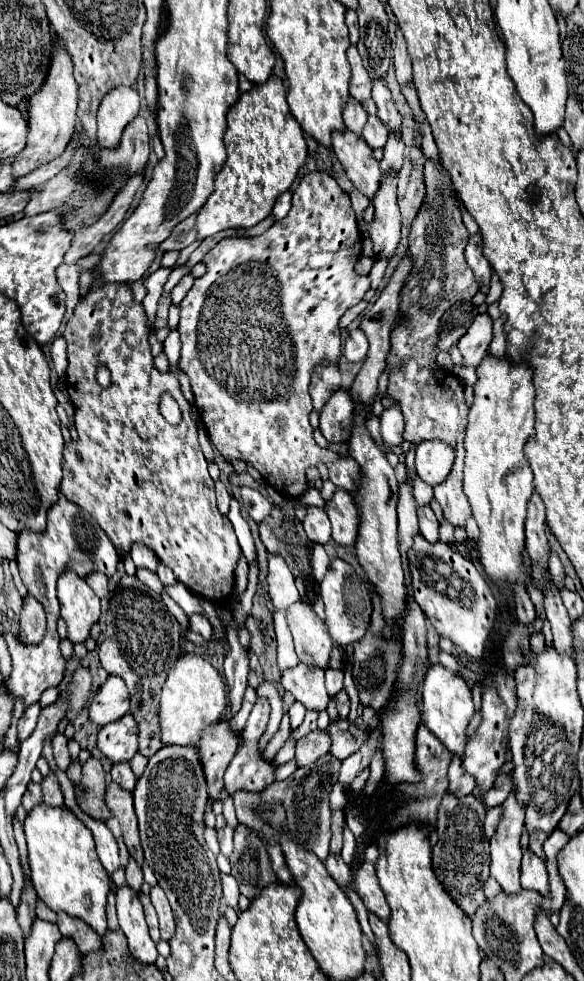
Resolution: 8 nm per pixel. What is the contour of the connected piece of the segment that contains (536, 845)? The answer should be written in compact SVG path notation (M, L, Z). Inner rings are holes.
M539 832L531 834L531 836L529 836L529 850L535 852L537 856L545 858L545 856L543 856L543 848L541 848L541 844L543 844L543 840L545 840L547 836L549 836L549 834L539 834Z

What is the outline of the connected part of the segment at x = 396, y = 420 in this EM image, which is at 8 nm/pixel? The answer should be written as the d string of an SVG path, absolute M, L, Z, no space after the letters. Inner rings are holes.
M391 406L387 410L383 410L381 414L381 434L385 444L389 446L399 446L403 442L403 412L399 406Z

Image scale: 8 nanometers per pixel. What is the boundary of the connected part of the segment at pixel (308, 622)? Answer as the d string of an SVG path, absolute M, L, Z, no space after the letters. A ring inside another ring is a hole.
M303 600L295 602L295 606L289 606L287 610L287 622L295 640L295 652L299 660L307 666L327 668L333 640L313 608Z

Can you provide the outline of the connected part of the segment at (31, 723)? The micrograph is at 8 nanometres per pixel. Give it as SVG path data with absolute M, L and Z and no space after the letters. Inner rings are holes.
M33 704L33 706L29 706L29 708L23 712L23 716L21 716L21 720L19 720L19 740L21 740L21 742L35 730L35 724L37 724L39 714L41 714L41 706L39 706L39 704Z

